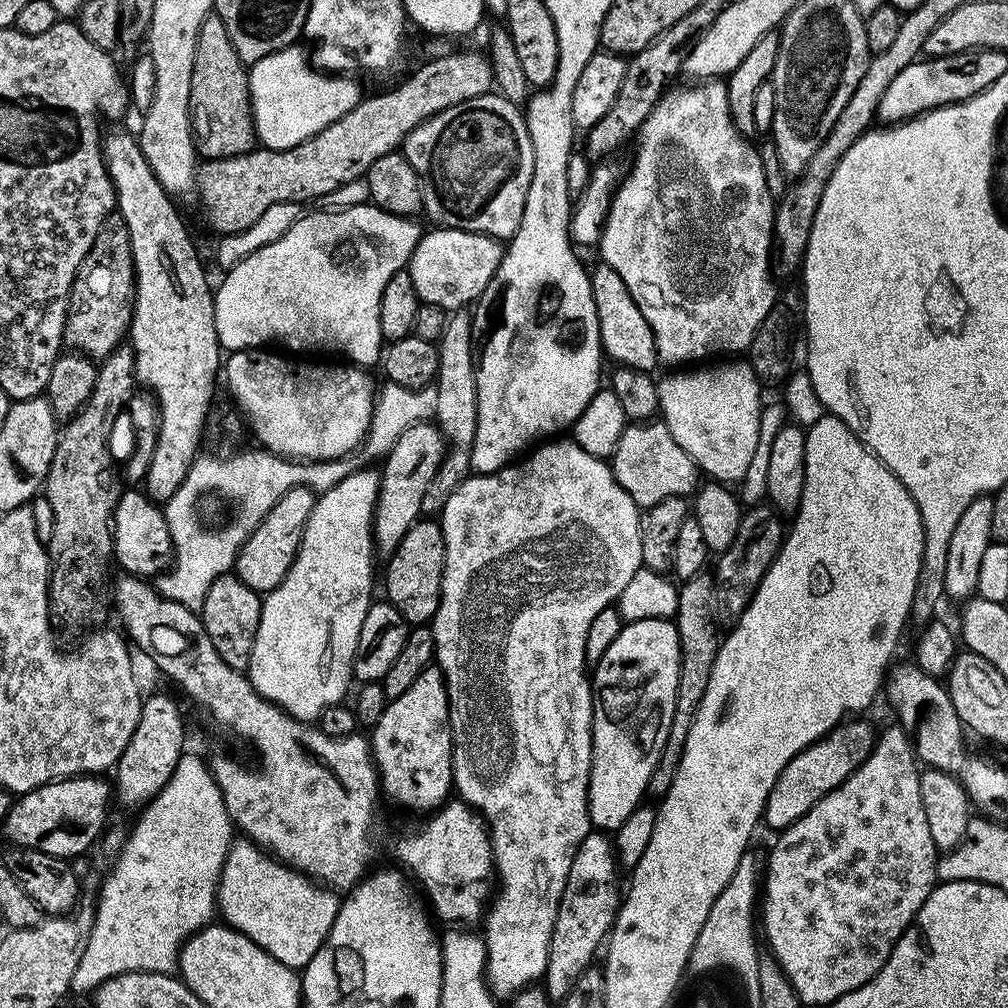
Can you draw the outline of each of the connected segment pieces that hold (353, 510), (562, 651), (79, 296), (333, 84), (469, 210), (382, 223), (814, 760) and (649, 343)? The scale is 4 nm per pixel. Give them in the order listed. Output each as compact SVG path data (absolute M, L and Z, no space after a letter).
M371 467L362 468L317 495L310 518L304 524L300 549L286 578L263 597L260 605L258 634L254 638L246 675L260 696L277 704L295 720L315 721L326 706L341 703L348 680L353 679L352 659L362 630L362 618L366 618L366 610L374 602L372 575L376 568L372 565L372 516L380 492L380 472L372 471Z
M571 439L559 440L541 443L537 447L541 448L533 456L525 455L519 462L513 462L496 472L469 474L449 494L444 508L438 513L438 523L444 535L444 573L440 605L430 621L436 643L434 660L442 670L448 691L448 713L452 727L452 783L459 799L484 817L488 835L492 838L494 872L498 884L500 880L500 893L497 896L495 893L487 909L482 935L488 948L488 986L500 998L513 997L533 982L539 981L547 970L547 952L550 950L559 900L566 888L575 852L590 833L588 783L592 765L592 686L589 673L584 673L586 638L590 634L590 622L594 622L594 617L599 612L619 601L630 578L634 578L634 574L642 567L641 508L634 502L634 498L630 498L630 494L626 494L626 490L622 490L611 467L603 459L588 454Z
M123 226L105 227L96 236L91 250L76 271L76 281L68 297L68 321L64 323L64 344L82 356L99 362L125 343L132 326L132 305L136 295L136 270L132 266L132 243Z
M300 46L283 48L274 54L266 54L266 58L262 58L257 64L251 65L251 67L248 68L248 89L252 95L252 121L256 124L257 141L259 141L263 147L273 148L274 150L290 150L294 146L298 146L298 142L306 142L306 138L318 134L318 130L330 126L330 122L338 122L338 118L342 118L342 114L354 110L354 106L360 103L362 99L362 91L360 92L359 86L348 77L348 74L325 74L323 71L317 70L310 63L309 53L307 51L303 52Z
M499 94L458 102L458 106L450 106L419 124L404 140L402 151L420 175L424 212L430 219L437 220L437 225L479 232L500 242L516 233L526 206L526 190L530 190L530 178L534 174L534 146L530 142L524 113L517 105Z
M371 202L331 211L301 215L282 238L251 252L225 275L228 277L214 292L221 349L233 353L242 348L268 346L271 340L277 340L288 348L325 344L336 352L345 352L345 357L357 366L372 366L368 364L381 359L380 299L386 282L409 263L422 228L415 219L394 216Z
M852 718L818 742L806 746L806 750L794 754L794 758L786 762L786 770L778 774L774 790L770 790L768 804L762 817L763 823L768 823L770 827L776 828L775 830L783 830L798 822L798 818L805 816L823 796L830 794L830 790L834 790L842 782L846 782L846 778L854 774L854 770L862 766L862 762L866 762L866 758L872 752L873 743L874 731L872 732L871 726L864 718Z
M597 263L595 269L591 269L592 293L594 294L594 306L600 323L600 347L603 355L608 356L617 365L625 368L633 368L639 372L652 372L657 367L656 343L654 334L630 290L626 290L626 282L622 282L621 276L606 263Z

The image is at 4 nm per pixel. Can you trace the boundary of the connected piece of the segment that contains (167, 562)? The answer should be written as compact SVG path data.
M121 491L112 512L112 551L115 563L120 563L124 567L121 569L129 576L159 577L171 568L174 553L170 526L166 526L163 507L153 500L147 491Z

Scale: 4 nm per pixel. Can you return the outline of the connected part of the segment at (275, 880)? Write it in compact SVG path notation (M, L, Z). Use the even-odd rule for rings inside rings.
M247 838L237 839L232 847L228 849L228 857L226 858L224 869L220 875L220 884L216 887L216 907L219 915L224 915L223 923L227 925L227 927L235 928L236 931L241 932L243 936L250 937L258 947L262 950L266 950L275 960L282 962L285 966L293 970L303 970L314 958L314 954L317 950L324 945L324 939L328 937L328 931L332 929L332 923L340 909L340 901L341 897L337 895L333 889L305 876L303 872L277 860L275 856L261 850L259 846L253 844L252 841Z

